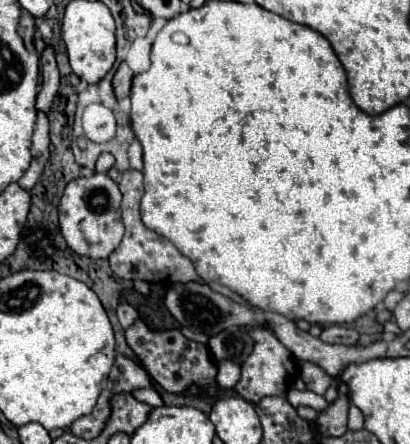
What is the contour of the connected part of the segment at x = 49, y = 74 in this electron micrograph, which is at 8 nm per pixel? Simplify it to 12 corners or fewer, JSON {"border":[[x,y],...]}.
{"border":[[52,46],[40,58],[42,88],[38,112],[48,112],[58,92],[58,66]]}

